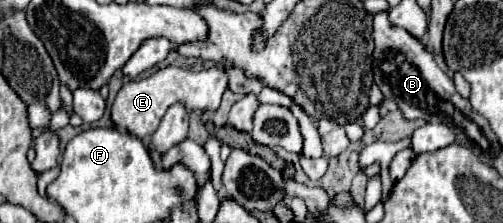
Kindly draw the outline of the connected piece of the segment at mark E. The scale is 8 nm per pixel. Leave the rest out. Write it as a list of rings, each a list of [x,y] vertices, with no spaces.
[[[167,66],[167,68],[157,70],[153,76],[145,78],[145,80],[123,84],[123,88],[119,90],[115,104],[111,108],[111,118],[113,118],[117,128],[127,130],[129,134],[143,140],[145,136],[151,136],[155,132],[155,128],[159,126],[167,108],[177,104],[177,102],[183,104],[189,112],[193,112],[193,110],[201,110],[201,112],[217,110],[225,86],[227,86],[227,74],[223,68],[189,72],[185,68]]]

